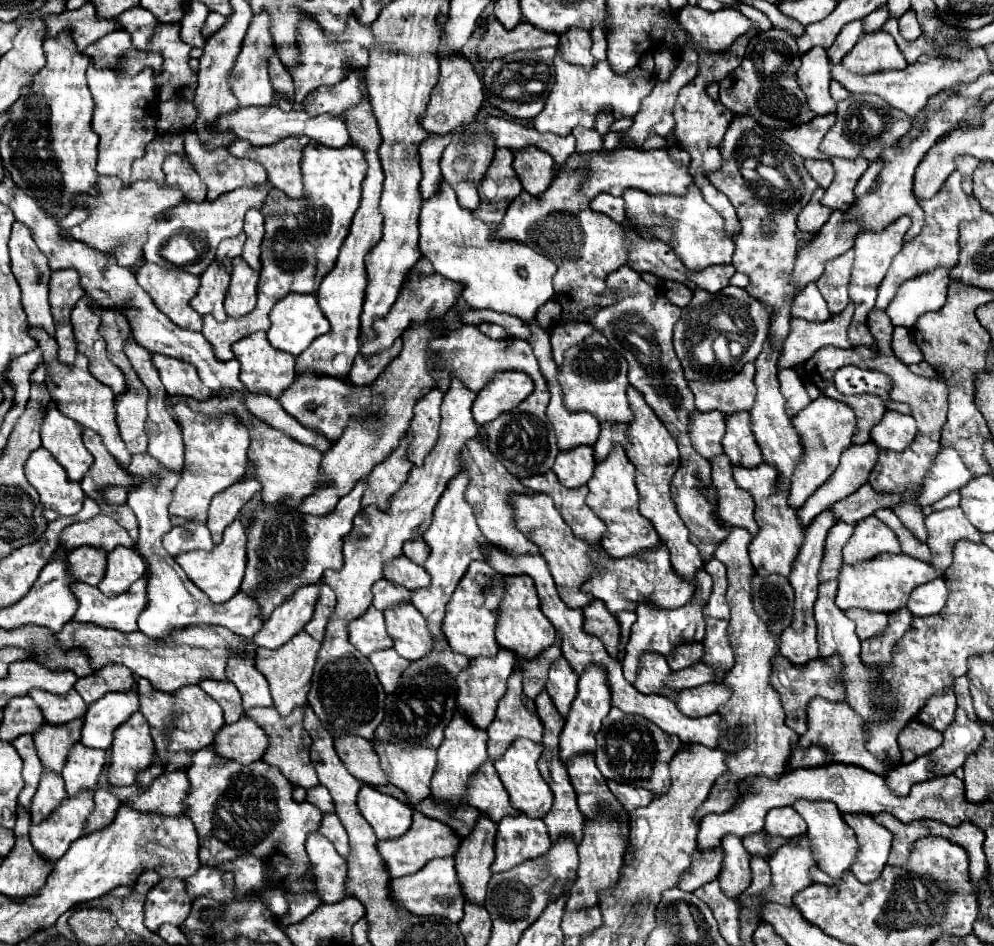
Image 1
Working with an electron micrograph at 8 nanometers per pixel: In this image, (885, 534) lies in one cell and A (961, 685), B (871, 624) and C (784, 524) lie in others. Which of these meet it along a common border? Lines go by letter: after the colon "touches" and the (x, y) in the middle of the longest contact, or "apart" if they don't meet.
A: apart
B: apart
C: apart

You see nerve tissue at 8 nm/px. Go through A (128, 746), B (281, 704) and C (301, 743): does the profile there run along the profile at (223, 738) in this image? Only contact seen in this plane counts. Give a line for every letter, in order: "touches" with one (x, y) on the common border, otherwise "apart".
A: apart
B: apart
C: touches (263, 731)

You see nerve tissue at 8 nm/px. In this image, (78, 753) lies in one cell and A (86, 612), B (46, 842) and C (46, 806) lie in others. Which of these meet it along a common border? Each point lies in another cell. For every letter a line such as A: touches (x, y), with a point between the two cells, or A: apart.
A: apart
B: touches (79, 791)
C: touches (64, 783)

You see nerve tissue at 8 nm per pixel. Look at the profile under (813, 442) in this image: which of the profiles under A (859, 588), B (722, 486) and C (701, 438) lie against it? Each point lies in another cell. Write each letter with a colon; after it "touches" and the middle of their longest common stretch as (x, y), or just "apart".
A: apart
B: apart
C: apart

